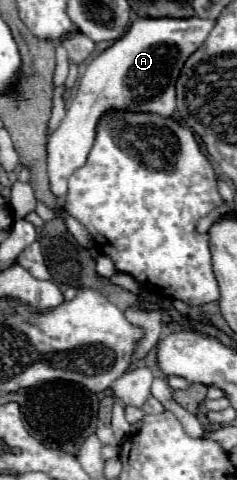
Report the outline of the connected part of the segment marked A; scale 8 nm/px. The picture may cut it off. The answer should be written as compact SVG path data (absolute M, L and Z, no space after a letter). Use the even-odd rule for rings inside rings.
M135 19L129 31L109 49L97 55L79 81L77 93L67 105L61 125L49 135L47 171L51 191L63 199L67 181L75 169L83 167L95 141L99 119L107 111L143 111L171 117L175 111L175 83L183 63L203 45L215 21L211 19Z

